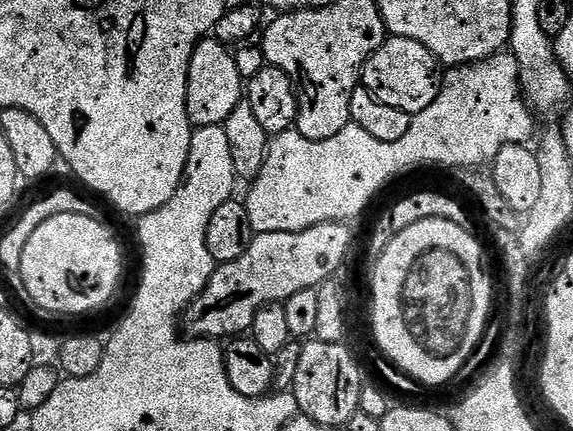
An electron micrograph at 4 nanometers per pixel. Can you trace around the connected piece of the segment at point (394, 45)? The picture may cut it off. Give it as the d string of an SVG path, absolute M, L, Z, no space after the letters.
M392 35L363 66L361 85L369 89L377 101L414 117L437 101L440 82L441 64L433 53L429 53L429 49L425 49L425 45L421 45L421 41L409 41L409 37Z

